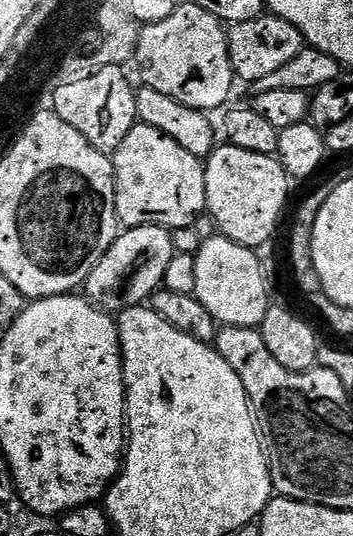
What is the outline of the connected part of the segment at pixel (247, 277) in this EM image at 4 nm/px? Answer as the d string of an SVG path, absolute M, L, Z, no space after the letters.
M217 235L203 241L196 253L196 299L210 310L210 314L220 326L246 326L259 328L270 307L268 284L264 281L264 268L255 251Z

